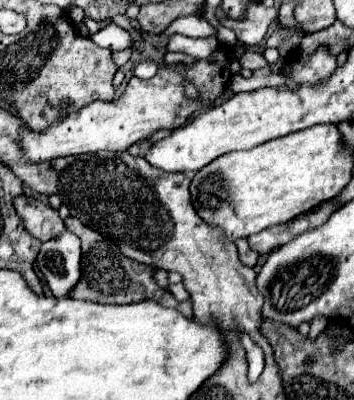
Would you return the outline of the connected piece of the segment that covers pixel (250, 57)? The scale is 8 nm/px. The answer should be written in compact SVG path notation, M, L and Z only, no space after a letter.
M247 50L241 58L239 58L239 64L243 68L249 68L249 70L257 70L257 68L263 68L267 66L267 60L263 58L263 54L257 54L257 52L251 52Z

